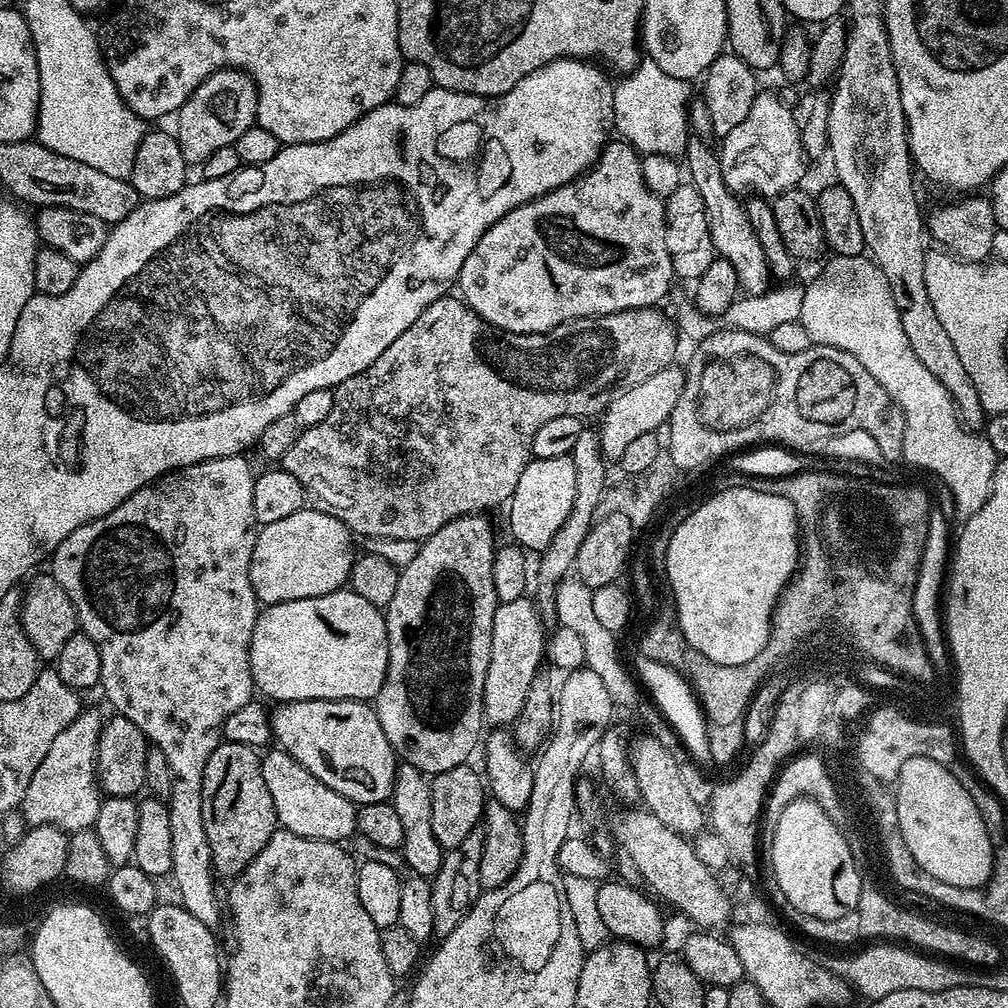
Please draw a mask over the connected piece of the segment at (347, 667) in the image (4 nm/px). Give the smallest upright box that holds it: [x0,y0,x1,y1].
[250,590,388,702]

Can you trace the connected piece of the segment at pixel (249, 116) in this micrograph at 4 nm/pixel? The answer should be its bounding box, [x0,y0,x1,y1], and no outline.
[174,68,256,166]

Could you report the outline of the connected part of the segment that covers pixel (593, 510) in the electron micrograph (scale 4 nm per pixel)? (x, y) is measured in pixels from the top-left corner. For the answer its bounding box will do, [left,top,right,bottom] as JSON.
[534,430,610,626]

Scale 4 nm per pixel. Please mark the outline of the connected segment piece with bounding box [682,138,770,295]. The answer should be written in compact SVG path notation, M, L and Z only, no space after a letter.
M689 139L687 143L687 148L684 149L684 153L682 156L684 160L688 159L688 168L686 164L686 172L687 175L688 172L690 175L692 175L692 177L690 177L690 183L697 188L698 193L700 193L700 195L702 196L702 202L705 204L705 218L708 220L709 234L710 238L712 239L713 249L715 249L715 251L719 253L719 255L723 257L723 259L728 260L730 262L730 266L734 266L734 274L738 274L738 282L740 283L740 288L743 289L743 291L747 293L747 295L762 295L763 292L767 292L770 288L770 273L768 271L768 262L766 260L766 254L762 250L762 242L758 242L758 238L756 237L756 235L754 234L754 230L750 226L750 222L748 221L748 217L746 215L745 205L743 203L739 204L739 202L736 201L739 199L737 199L733 192L728 189L724 182L724 179L722 178L722 170L720 169L720 157L717 154L717 151L714 148L711 149L708 145L710 144L705 139Z

